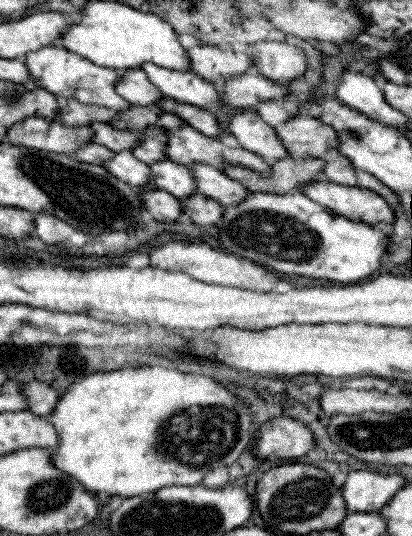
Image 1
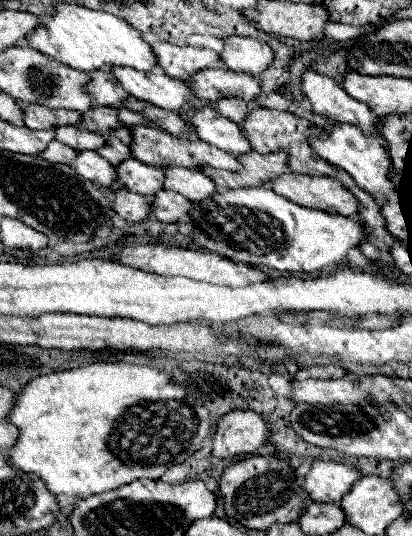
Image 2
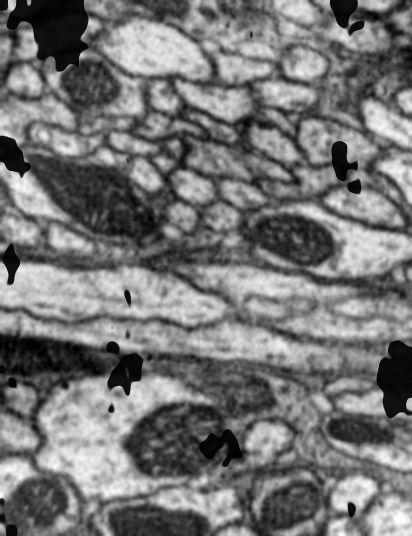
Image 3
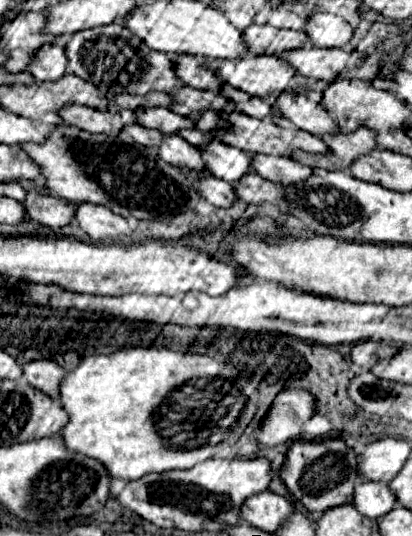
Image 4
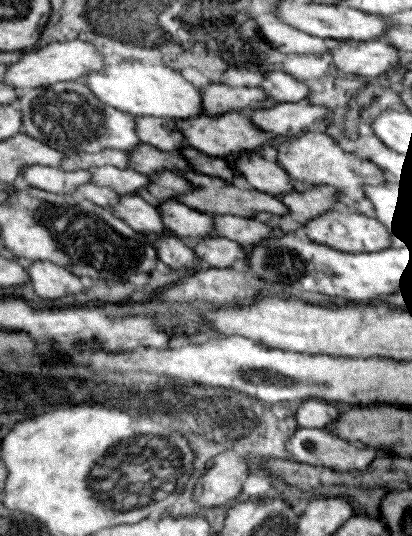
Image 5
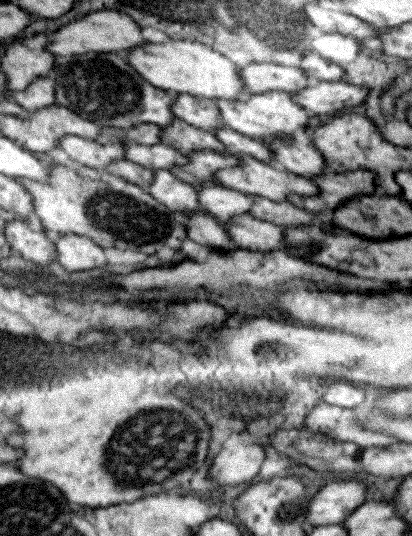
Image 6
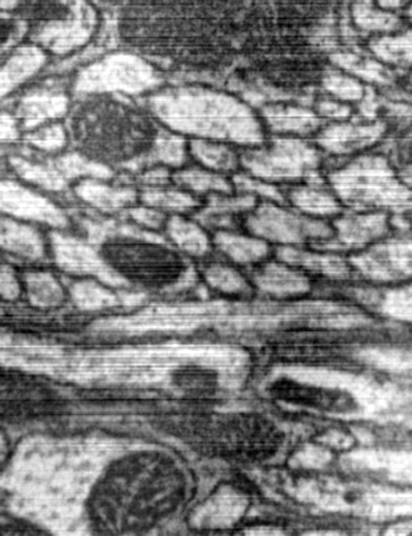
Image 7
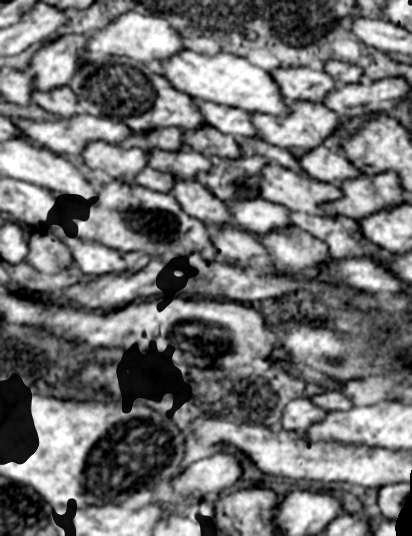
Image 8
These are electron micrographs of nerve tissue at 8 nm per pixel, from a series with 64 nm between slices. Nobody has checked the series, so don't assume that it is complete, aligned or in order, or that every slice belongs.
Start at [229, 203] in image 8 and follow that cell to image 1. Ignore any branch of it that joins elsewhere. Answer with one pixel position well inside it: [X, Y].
[166, 175]

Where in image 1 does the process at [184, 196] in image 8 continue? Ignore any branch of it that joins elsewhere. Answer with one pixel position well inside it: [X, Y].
[123, 166]

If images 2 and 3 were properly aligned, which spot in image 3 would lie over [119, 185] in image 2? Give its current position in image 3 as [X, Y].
[161, 189]

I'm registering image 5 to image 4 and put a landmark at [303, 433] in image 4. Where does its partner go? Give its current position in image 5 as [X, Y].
[250, 489]

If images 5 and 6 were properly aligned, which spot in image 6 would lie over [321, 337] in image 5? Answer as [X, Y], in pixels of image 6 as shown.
[339, 318]

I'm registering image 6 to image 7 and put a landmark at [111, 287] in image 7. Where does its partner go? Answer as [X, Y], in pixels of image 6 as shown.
[105, 247]

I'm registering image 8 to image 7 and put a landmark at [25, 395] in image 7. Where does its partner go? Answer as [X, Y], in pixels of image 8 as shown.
[26, 354]

